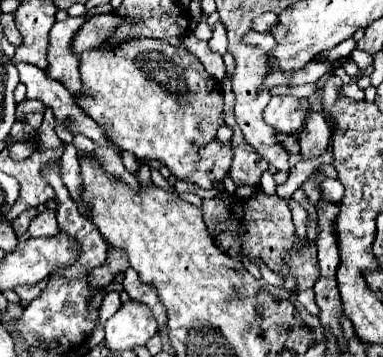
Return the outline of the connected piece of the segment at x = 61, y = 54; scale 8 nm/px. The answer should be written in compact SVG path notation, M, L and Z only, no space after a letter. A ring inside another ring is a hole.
M87 16L79 18L67 18L63 22L57 22L51 28L51 46L49 46L49 68L47 76L55 78L57 82L65 84L65 88L71 94L77 94L81 90L81 78L79 78L79 58L71 52L71 40L73 34L79 30L79 26L87 20Z

